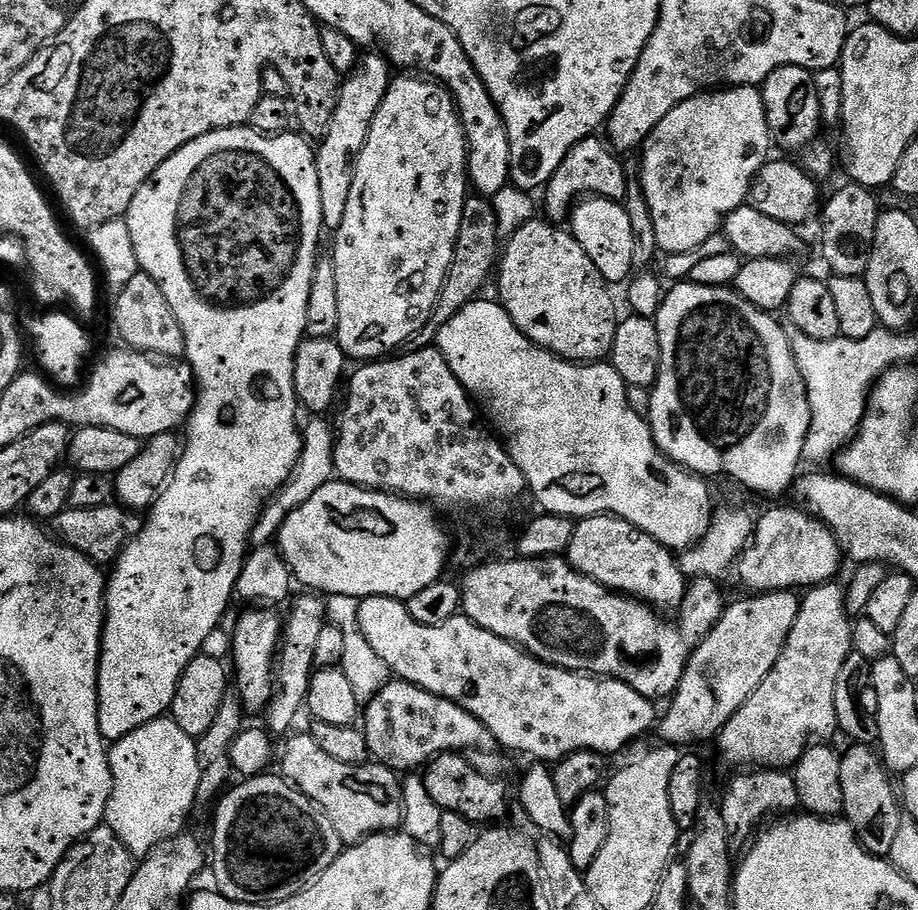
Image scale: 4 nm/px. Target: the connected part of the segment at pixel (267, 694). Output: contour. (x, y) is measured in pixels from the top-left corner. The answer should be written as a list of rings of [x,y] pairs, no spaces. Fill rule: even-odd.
[[[248,612],[240,621],[236,628],[231,629],[232,651],[230,653],[231,663],[236,663],[236,672],[234,668],[234,684],[238,689],[238,695],[243,703],[245,713],[252,712],[263,713],[272,702],[274,695],[274,665],[277,663],[280,646],[282,643],[282,616],[276,612]]]

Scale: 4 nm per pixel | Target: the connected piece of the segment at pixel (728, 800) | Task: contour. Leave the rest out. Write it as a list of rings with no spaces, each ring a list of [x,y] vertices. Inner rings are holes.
[[[760,768],[759,770],[741,772],[744,773],[729,782],[728,789],[724,792],[724,800],[722,799],[720,804],[720,813],[726,822],[733,845],[744,843],[747,845],[757,831],[756,823],[759,820],[765,819],[764,821],[767,821],[769,818],[780,818],[785,814],[795,813],[800,808],[796,777],[791,771],[778,768]]]

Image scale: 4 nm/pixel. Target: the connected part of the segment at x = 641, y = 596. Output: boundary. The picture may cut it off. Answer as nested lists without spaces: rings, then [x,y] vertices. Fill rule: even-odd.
[[[617,516],[583,517],[575,525],[566,559],[586,578],[657,609],[676,610],[684,600],[686,577],[673,549]]]

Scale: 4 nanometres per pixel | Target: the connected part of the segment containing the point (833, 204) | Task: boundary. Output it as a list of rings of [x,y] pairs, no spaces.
[[[851,182],[845,183],[845,188],[840,188],[823,205],[824,221],[820,224],[820,252],[824,260],[833,269],[837,276],[858,276],[863,277],[865,270],[870,266],[870,254],[874,246],[874,234],[878,226],[878,218],[882,211],[881,201],[877,193],[871,188],[863,188],[861,184]]]

